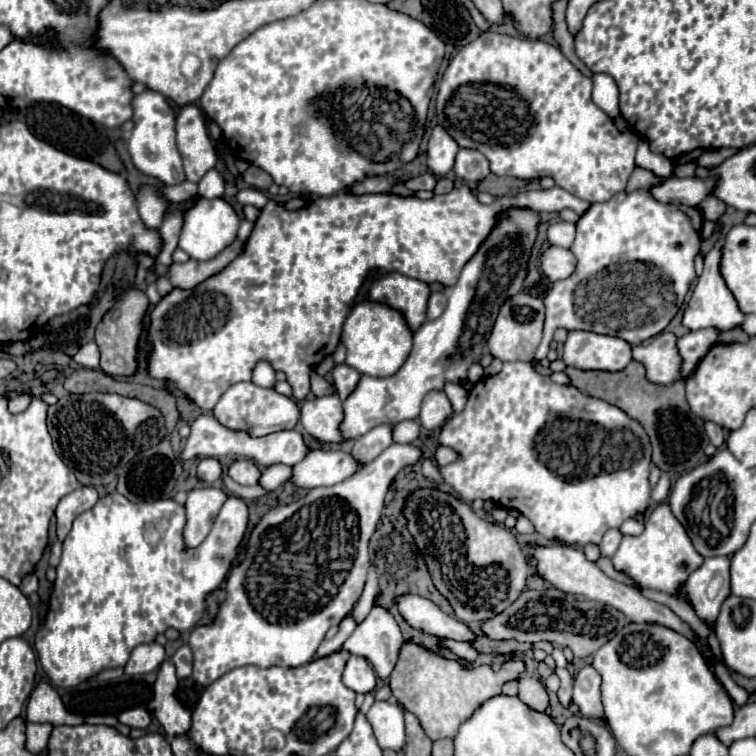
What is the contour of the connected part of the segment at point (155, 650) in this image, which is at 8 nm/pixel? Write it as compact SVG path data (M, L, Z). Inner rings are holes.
M144 643L144 645L138 645L126 667L124 667L124 673L126 675L144 675L144 673L150 673L150 671L156 671L158 665L164 661L166 653L164 653L164 647L158 645L158 643Z

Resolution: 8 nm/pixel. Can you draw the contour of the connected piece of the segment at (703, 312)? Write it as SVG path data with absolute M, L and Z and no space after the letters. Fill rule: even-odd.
M712 249L706 257L704 257L704 271L698 277L698 283L692 291L692 297L684 309L684 317L682 317L682 325L688 327L690 331L698 331L698 329L718 329L718 331L730 331L730 329L742 329L742 311L736 305L734 295L726 287L722 275L720 275L720 249Z

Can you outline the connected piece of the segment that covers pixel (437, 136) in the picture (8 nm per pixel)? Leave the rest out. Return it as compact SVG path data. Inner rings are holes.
M436 125L428 139L428 167L436 177L444 177L454 167L454 157L458 153L458 143L446 133L442 125Z

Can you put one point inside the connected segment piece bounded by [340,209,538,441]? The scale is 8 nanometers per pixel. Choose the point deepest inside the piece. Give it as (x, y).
(443, 350)

